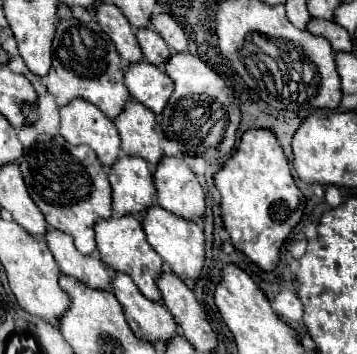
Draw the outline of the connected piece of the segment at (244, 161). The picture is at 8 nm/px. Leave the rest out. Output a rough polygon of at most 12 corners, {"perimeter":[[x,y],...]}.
{"perimeter":[[248,130],[214,176],[232,244],[262,272],[302,218],[286,154]]}

